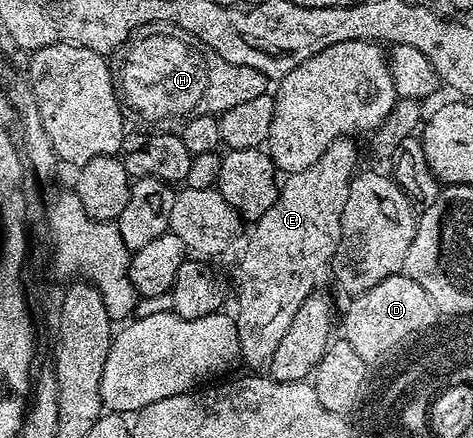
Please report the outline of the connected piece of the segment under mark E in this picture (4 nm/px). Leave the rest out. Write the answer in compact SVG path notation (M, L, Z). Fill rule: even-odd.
M337 137L332 144L308 167L299 173L289 174L281 182L276 203L264 211L264 215L253 226L246 250L238 261L238 317L236 316L236 349L250 365L265 366L272 351L288 331L292 315L300 303L315 290L314 280L322 268L331 264L338 240L342 234L342 212L348 199L350 183L355 176L354 164L358 161L358 149L350 137Z

